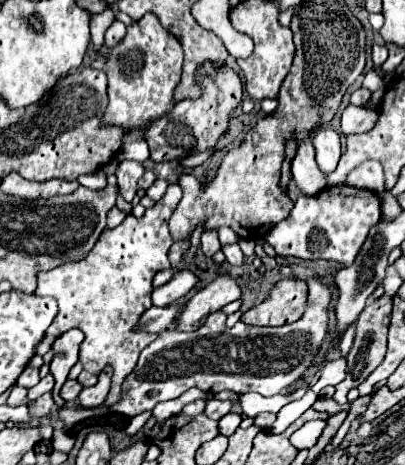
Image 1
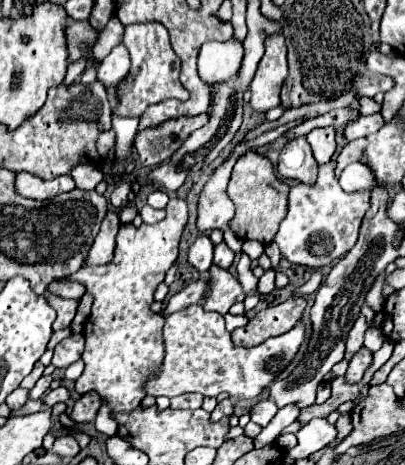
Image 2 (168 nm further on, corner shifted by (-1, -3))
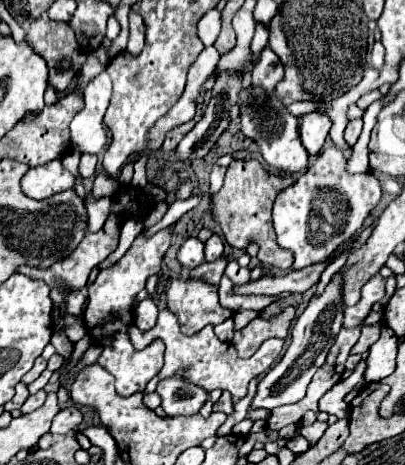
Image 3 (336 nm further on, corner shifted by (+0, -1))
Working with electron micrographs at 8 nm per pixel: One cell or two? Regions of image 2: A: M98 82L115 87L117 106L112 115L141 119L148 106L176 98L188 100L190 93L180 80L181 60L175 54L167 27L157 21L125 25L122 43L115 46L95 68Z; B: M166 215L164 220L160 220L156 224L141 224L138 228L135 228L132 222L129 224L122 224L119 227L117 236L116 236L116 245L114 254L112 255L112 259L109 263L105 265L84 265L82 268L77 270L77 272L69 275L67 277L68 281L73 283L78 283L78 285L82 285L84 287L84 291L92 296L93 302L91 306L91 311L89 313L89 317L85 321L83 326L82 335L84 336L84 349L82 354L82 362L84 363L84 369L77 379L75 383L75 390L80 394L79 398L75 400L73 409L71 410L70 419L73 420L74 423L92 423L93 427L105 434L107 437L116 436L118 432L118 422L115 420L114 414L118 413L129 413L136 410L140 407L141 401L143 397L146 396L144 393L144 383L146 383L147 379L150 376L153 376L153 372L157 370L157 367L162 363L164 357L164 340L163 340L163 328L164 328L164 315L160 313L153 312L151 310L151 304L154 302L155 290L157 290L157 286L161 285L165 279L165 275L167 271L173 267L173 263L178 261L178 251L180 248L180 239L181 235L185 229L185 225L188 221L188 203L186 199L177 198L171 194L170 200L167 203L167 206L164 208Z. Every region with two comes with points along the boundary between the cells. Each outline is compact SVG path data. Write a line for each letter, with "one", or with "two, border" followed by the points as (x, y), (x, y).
A: two, border (122, 42), (129, 54), (130, 63), (124, 76), (113, 86)
B: two, border (80, 395), (94, 389), (101, 399), (101, 405), (94, 417), (93, 423)

